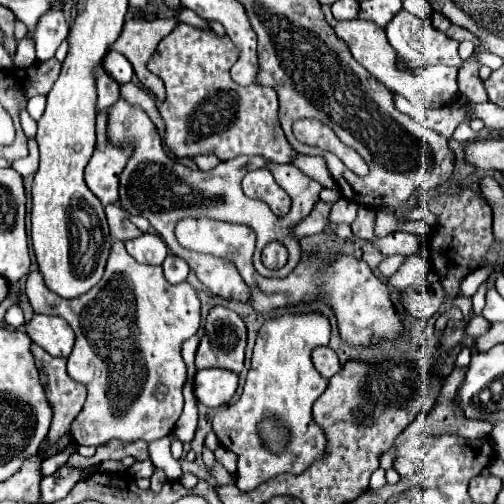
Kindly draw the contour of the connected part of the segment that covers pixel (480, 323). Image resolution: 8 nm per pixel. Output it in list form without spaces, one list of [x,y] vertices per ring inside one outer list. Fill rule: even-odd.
[[[474,317],[468,325],[465,327],[465,332],[468,336],[474,337],[480,337],[480,335],[484,335],[484,333],[488,333],[488,329],[490,329],[490,323],[484,319],[484,317]]]

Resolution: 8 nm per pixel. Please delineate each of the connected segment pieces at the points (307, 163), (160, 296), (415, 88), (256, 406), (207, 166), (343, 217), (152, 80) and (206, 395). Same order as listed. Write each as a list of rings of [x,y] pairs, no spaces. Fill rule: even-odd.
[[[296,153],[296,163],[292,163],[292,165],[296,165],[302,173],[310,175],[312,179],[320,181],[322,187],[332,187],[332,185],[334,185],[334,179],[332,179],[332,175],[328,173],[328,169],[326,169],[322,157],[308,157],[308,155]]]
[[[116,241],[112,245],[100,283],[96,283],[96,287],[92,287],[92,291],[88,291],[86,295],[80,295],[76,299],[60,299],[58,295],[52,295],[52,291],[44,287],[40,271],[32,271],[28,275],[26,295],[34,313],[66,319],[76,335],[74,349],[68,357],[68,375],[74,381],[82,383],[88,391],[86,403],[70,427],[70,435],[78,445],[96,447],[110,439],[154,441],[172,433],[182,413],[184,401],[182,387],[186,381],[186,363],[182,359],[182,343],[190,339],[200,327],[200,299],[186,281],[170,285],[162,275],[162,267],[148,267],[136,263],[128,255],[124,243]]]
[[[340,21],[334,27],[336,35],[348,45],[352,57],[370,73],[374,75],[382,85],[386,85],[390,91],[404,95],[410,103],[414,105],[424,105],[424,107],[446,107],[452,103],[454,95],[458,95],[458,69],[456,67],[446,67],[446,65],[432,65],[424,67],[422,71],[416,73],[404,73],[396,67],[396,57],[394,49],[390,47],[386,33],[382,27],[376,27],[368,21]]]
[[[314,311],[272,317],[260,327],[244,393],[232,407],[218,411],[212,421],[212,429],[220,439],[220,445],[238,455],[236,485],[242,491],[252,491],[280,473],[304,473],[312,463],[316,463],[316,459],[326,455],[328,441],[324,429],[312,417],[312,405],[324,393],[328,379],[314,369],[310,353],[314,347],[326,345],[328,341],[330,321],[322,313]],[[264,415],[280,417],[280,421],[290,429],[292,437],[288,451],[276,455],[262,445],[258,437],[258,423]]]
[[[200,155],[194,161],[196,161],[200,171],[210,171],[210,169],[214,169],[220,163],[220,159],[216,159],[216,155]]]
[[[342,197],[332,205],[330,223],[332,225],[352,225],[356,215],[358,215],[358,203],[352,203]]]
[[[132,17],[124,23],[124,29],[120,37],[116,39],[116,43],[110,47],[111,50],[122,53],[134,67],[136,77],[140,79],[140,83],[150,89],[158,101],[162,101],[166,97],[164,93],[164,83],[152,75],[152,71],[148,71],[148,59],[152,57],[156,45],[160,43],[160,39],[164,35],[168,35],[176,25],[176,19],[140,19],[140,17]]]
[[[202,369],[194,379],[194,395],[206,407],[230,403],[238,387],[238,375],[226,369]]]

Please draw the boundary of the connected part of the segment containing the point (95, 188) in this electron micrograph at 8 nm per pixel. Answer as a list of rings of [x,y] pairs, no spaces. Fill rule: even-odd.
[[[102,109],[96,119],[96,149],[86,165],[86,185],[102,201],[102,205],[118,201],[118,177],[130,157],[128,149],[124,151],[108,143],[107,121],[106,109]]]

